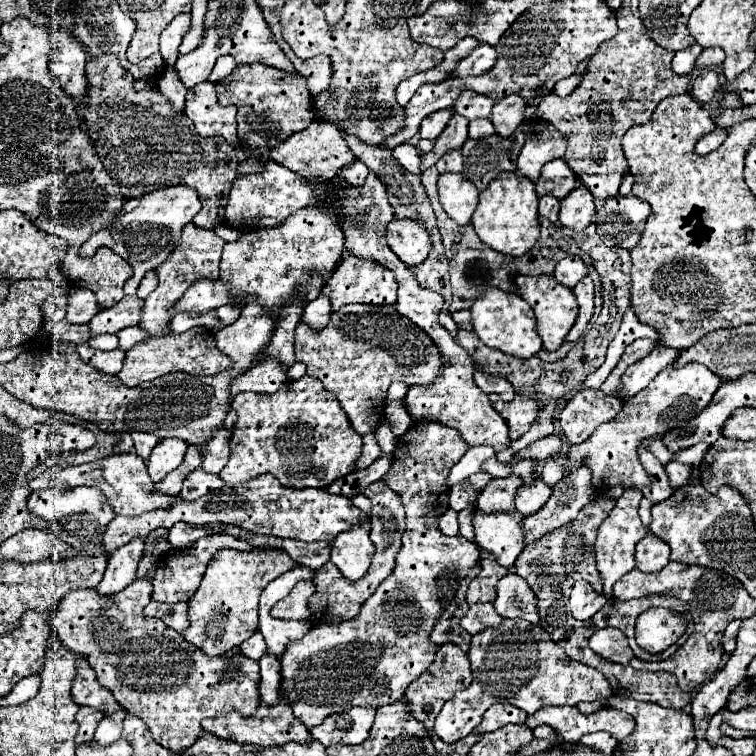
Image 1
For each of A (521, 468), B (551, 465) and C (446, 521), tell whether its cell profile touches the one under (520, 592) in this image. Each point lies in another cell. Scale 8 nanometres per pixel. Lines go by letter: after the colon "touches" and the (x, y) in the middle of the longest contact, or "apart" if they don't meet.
A: apart
B: apart
C: apart

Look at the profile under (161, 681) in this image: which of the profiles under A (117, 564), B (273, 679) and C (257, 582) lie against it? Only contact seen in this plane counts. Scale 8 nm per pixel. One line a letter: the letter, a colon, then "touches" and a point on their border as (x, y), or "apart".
A: touches (122, 589)
B: touches (259, 680)
C: touches (198, 647)

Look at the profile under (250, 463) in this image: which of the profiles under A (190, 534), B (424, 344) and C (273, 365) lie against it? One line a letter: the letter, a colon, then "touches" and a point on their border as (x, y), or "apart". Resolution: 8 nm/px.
A: apart
B: touches (343, 411)
C: touches (259, 392)

